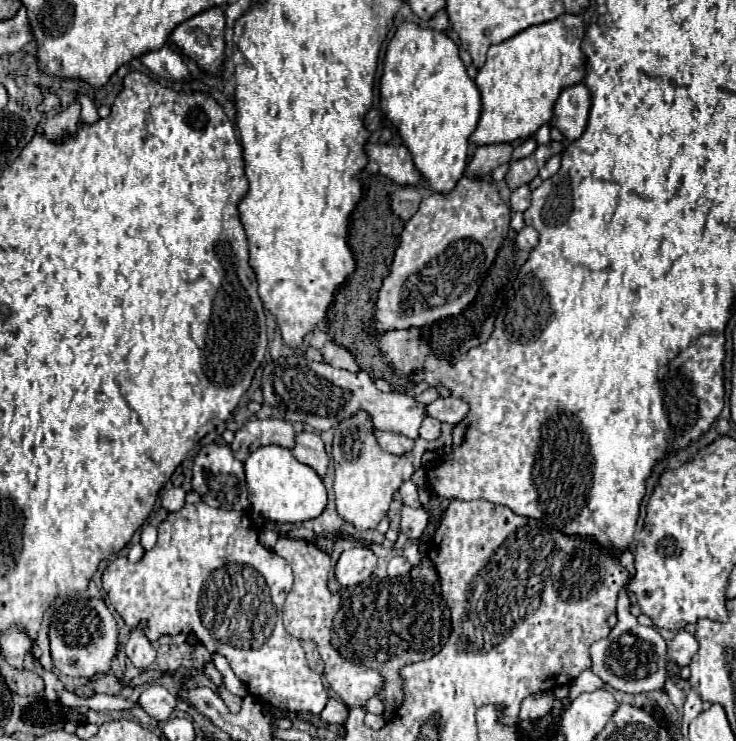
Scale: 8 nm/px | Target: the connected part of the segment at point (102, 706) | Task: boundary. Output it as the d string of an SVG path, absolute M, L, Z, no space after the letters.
M95 694L89 698L80 698L80 705L84 705L93 710L128 710L139 706L138 702L130 699L123 699L120 696L109 696L107 694Z

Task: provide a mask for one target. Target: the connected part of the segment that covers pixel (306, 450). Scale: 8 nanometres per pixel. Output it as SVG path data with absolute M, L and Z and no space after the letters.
M302 431L296 435L296 445L290 449L292 455L310 465L320 477L326 475L326 467L328 467L328 455L324 451L324 443L322 439L316 435L316 433L308 433L308 431Z

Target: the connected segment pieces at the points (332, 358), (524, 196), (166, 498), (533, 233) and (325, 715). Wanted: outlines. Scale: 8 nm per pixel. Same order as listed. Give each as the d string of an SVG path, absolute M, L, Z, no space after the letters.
M328 341L322 349L320 349L320 353L322 353L322 359L326 361L326 363L330 363L330 365L334 365L334 367L342 367L342 369L348 369L348 371L360 371L360 367L358 367L358 363L354 361L354 357L350 355L350 351L348 349L342 349L340 345L336 345L336 343L332 343L332 341Z
M522 185L510 195L510 207L512 211L526 211L530 207L530 187Z
M170 487L162 495L162 507L166 511L178 511L184 505L184 497L186 497L186 491L182 487Z
M524 225L524 229L518 231L518 235L516 235L516 243L520 249L532 251L538 245L538 231L530 225Z
M328 697L328 701L326 701L326 707L322 709L322 713L318 715L324 723L332 723L332 725L342 725L344 723L344 719L346 719L346 715L348 715L348 709L346 709L346 705L342 705L338 699L334 699L334 697Z

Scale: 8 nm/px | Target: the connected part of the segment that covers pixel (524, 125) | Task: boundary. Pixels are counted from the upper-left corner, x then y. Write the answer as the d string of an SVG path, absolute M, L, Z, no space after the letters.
M564 13L548 23L532 25L514 37L492 45L484 67L474 79L482 95L482 115L478 129L472 133L472 141L490 145L536 135L536 131L550 121L560 91L580 83L586 75L586 55L580 49L584 31L582 15Z

